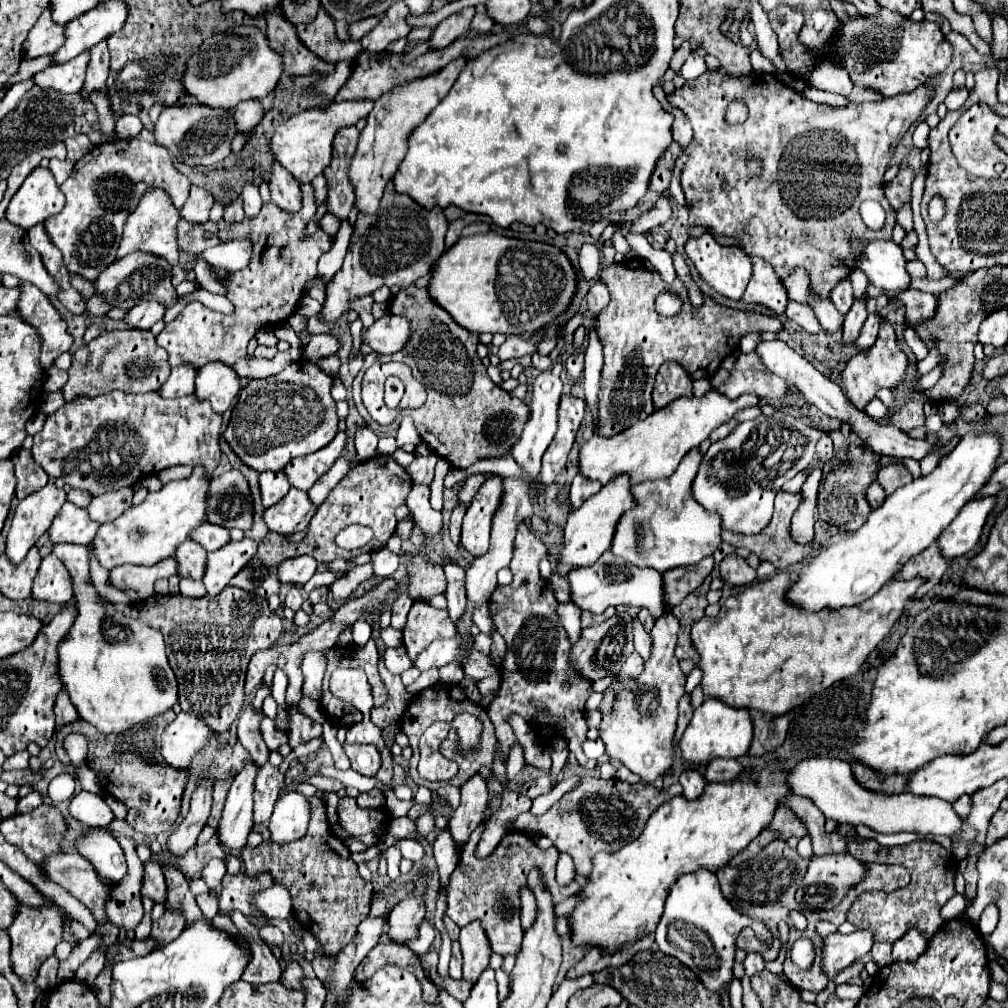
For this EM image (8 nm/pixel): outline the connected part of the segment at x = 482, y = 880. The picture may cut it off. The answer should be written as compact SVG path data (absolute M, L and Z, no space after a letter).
M484 826L476 828L476 832L470 836L464 852L462 852L462 860L458 864L458 868L452 872L446 888L440 886L440 890L444 890L446 894L446 914L458 924L458 926L466 926L472 920L482 920L482 926L488 934L490 946L496 954L518 954L518 948L522 946L522 938L524 931L520 926L520 890L522 886L526 886L526 874L538 866L542 868L544 874L544 884L550 890L552 901L558 904L570 896L580 892L580 886L576 882L561 886L556 881L556 862L558 862L558 848L548 848L548 850L540 850L532 838L528 838L528 834L524 832L508 832L502 842L498 844L498 848L486 858L486 860L478 860L474 856L474 848L480 840Z

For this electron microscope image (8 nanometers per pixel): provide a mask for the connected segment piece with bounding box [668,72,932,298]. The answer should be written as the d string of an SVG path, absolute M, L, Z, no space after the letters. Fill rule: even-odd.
M706 72L700 78L690 80L684 88L668 96L670 104L678 106L690 118L694 128L694 138L690 146L686 146L690 160L682 172L690 226L702 226L706 232L716 236L736 238L746 254L760 256L770 262L782 280L796 268L804 268L814 296L828 298L834 284L850 276L856 268L858 256L870 240L892 238L896 212L890 204L886 204L880 182L896 146L910 124L920 118L930 96L930 88L920 86L914 92L892 96L882 102L860 102L844 108L830 108L800 96L796 90L782 84L774 74L766 72L750 72L740 78ZM732 102L742 102L748 108L748 118L740 124L726 122L726 108ZM750 158L758 158L762 162L762 172L758 176L748 174L746 164ZM864 200L876 200L884 206L886 224L882 230L868 230L862 222L858 208Z

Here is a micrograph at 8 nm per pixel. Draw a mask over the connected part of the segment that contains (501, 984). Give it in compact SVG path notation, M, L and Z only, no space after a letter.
M500 968L496 970L496 982L498 982L498 996L500 996L500 1004L508 998L510 994L510 978L508 974L504 974Z

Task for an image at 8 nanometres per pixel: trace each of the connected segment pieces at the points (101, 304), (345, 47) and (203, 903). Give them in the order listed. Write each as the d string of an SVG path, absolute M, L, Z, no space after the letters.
M94 288L94 295L88 298L88 316L100 316L100 314L106 314L108 310L112 308L112 304L108 304L102 296L96 294L96 288Z
M324 8L318 10L318 16L310 24L302 24L302 28L298 28L298 36L318 58L326 62L336 62L336 60L352 62L362 50L360 44L338 40L334 20L326 16Z
M198 894L198 896L196 896L196 902L198 902L202 914L204 914L208 920L212 920L212 918L218 914L218 900L216 900L212 894Z

